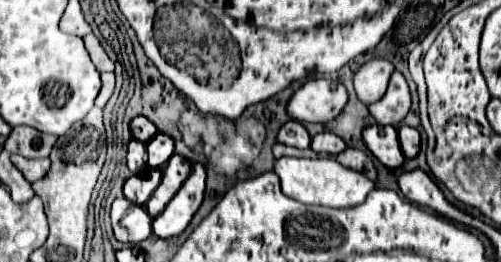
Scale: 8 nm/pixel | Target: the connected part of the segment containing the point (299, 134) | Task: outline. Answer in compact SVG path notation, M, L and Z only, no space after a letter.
M288 121L280 127L278 131L278 141L282 145L290 145L290 147L298 147L298 149L306 149L310 147L310 133L304 129L302 123L298 121Z

